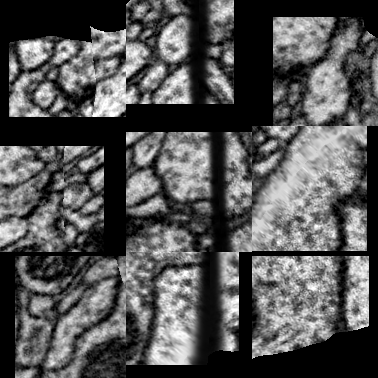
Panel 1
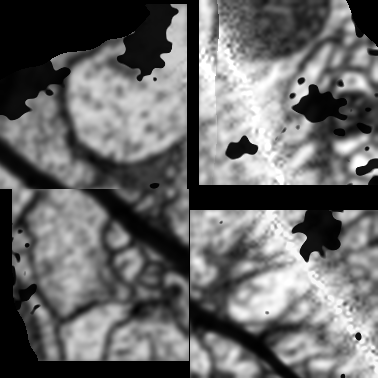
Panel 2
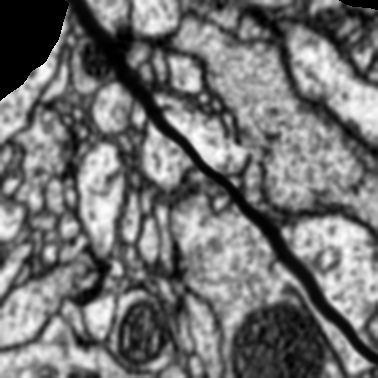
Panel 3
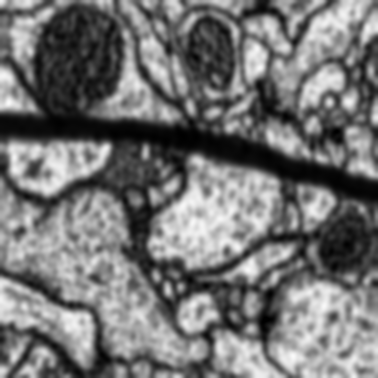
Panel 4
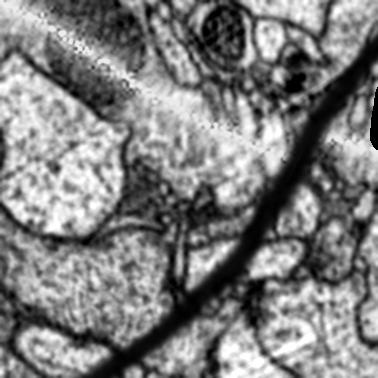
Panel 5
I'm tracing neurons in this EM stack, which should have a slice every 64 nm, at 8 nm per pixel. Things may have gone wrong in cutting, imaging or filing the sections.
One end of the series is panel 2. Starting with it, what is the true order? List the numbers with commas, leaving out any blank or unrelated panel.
2, 5, 3, 4, 1

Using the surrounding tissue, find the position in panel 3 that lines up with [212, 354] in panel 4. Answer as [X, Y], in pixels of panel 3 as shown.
[181, 28]

